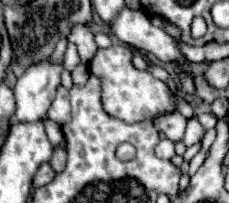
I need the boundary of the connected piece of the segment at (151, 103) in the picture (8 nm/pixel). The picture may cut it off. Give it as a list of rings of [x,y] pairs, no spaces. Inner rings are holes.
[[[112,45],[108,49],[98,49],[90,61],[90,73],[100,79],[102,85],[102,107],[110,117],[116,117],[124,123],[154,121],[164,113],[176,111],[176,97],[172,89],[152,77],[148,71],[140,71],[132,65],[132,51],[128,45]]]

